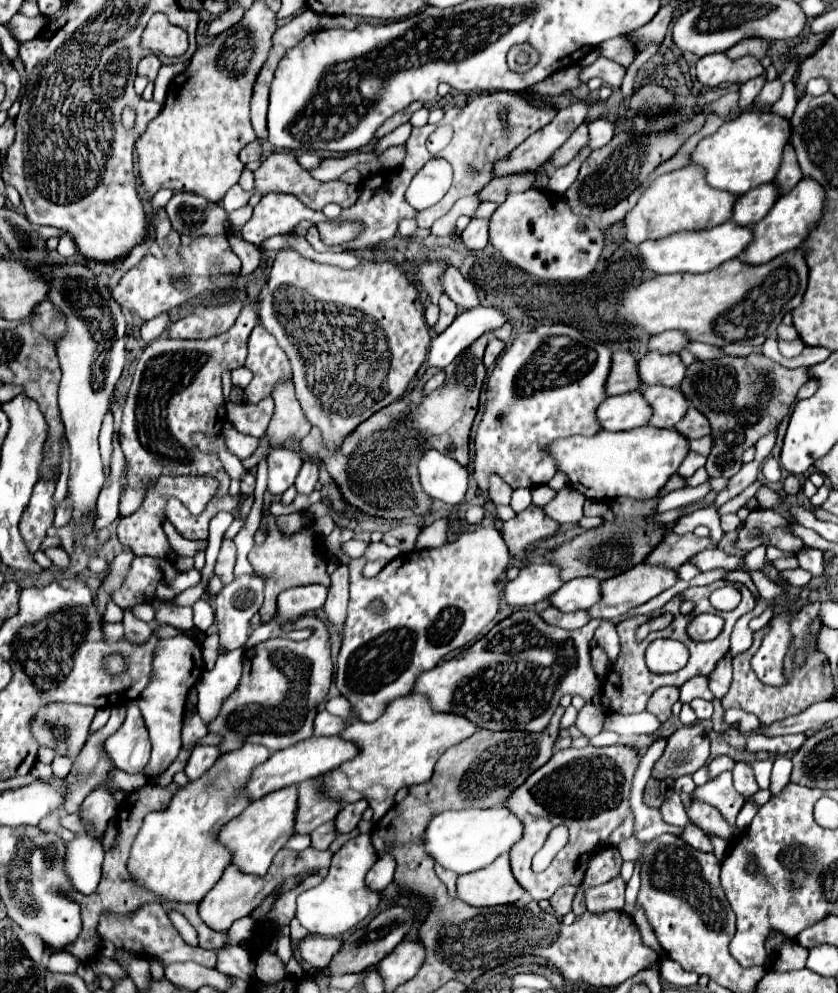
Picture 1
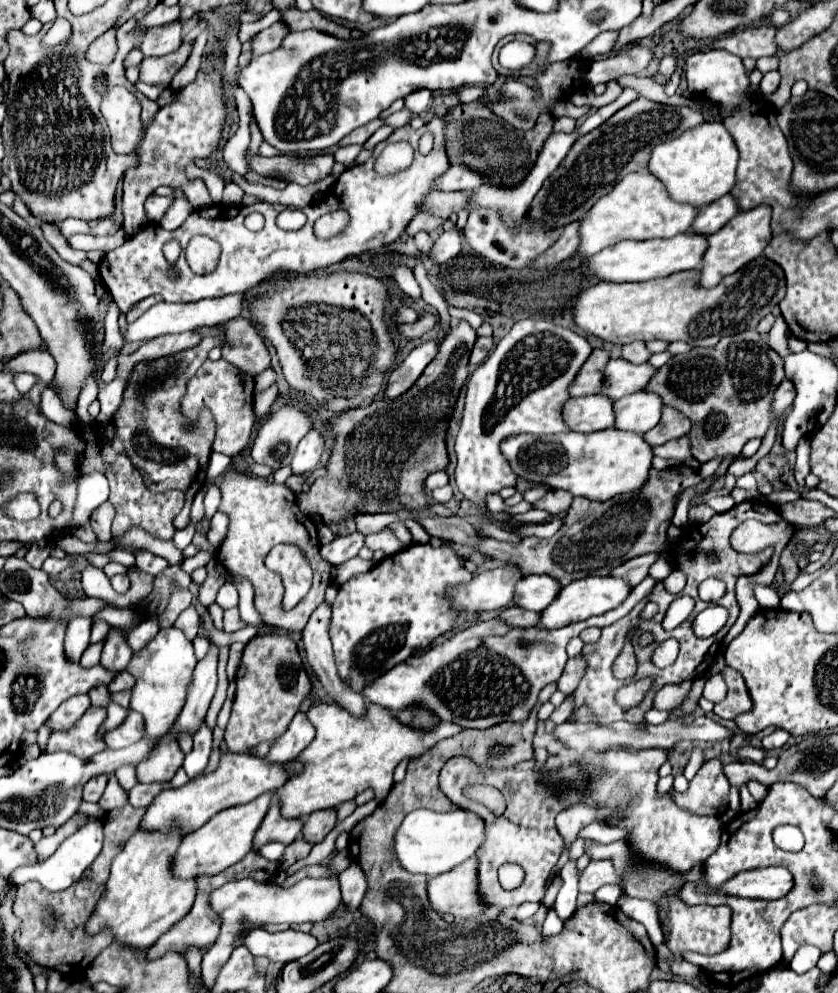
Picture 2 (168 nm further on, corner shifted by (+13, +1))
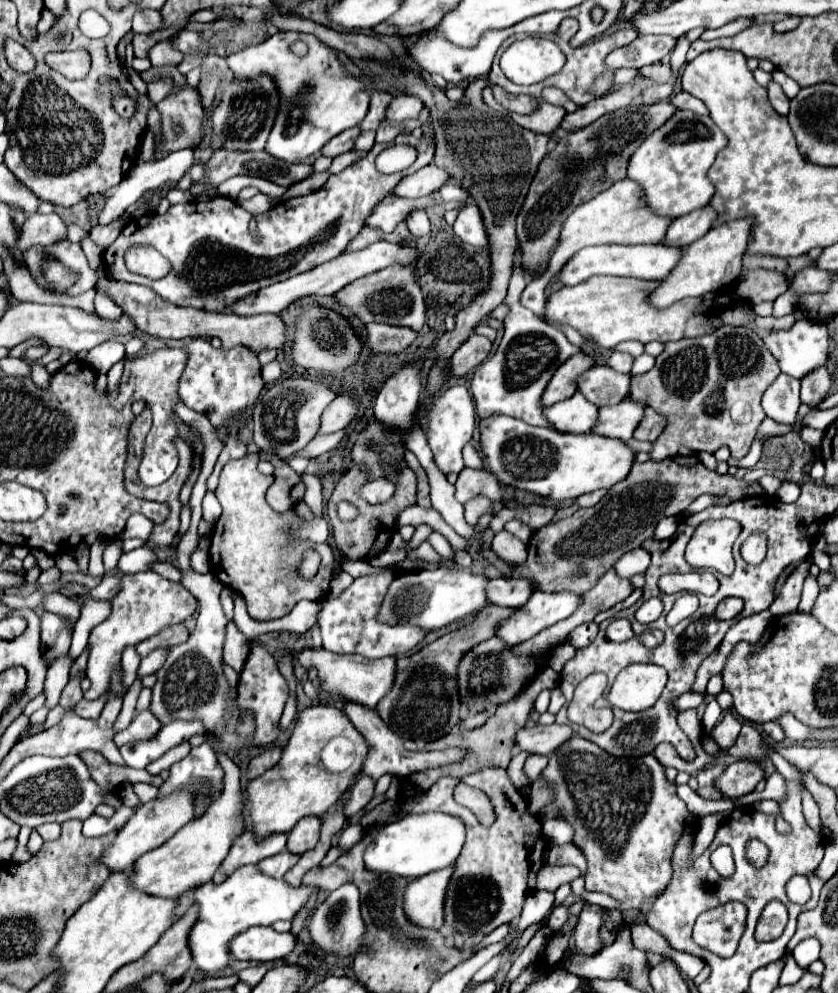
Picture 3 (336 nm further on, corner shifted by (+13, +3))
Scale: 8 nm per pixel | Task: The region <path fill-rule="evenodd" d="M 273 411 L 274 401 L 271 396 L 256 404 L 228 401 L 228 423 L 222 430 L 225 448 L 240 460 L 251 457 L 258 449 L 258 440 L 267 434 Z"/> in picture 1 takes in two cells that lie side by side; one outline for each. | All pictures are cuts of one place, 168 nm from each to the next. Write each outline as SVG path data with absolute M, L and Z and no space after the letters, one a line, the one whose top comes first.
M271 396L259 400L256 404L239 404L227 402L227 420L234 424L238 431L257 437L258 440L267 434L267 427L274 411Z
M226 423L222 432L225 448L240 460L251 457L258 449L258 438L238 431L234 424Z

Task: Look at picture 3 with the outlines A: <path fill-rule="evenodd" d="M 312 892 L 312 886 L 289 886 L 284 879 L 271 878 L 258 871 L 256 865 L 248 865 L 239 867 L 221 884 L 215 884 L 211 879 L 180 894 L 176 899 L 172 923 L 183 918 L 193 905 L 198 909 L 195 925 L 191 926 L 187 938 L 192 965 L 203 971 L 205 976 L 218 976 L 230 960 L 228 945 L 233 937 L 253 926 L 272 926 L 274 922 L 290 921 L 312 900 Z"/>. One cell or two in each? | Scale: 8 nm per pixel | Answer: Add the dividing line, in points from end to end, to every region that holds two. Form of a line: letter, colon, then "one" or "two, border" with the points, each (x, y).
A: one

